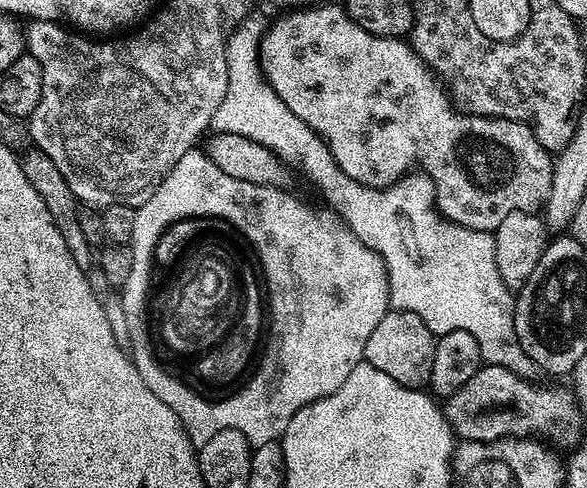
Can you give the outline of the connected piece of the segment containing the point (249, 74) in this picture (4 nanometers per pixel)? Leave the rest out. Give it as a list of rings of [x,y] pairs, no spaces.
[[[246,17],[228,32],[225,48],[227,49],[227,93],[223,97],[223,105],[215,109],[215,117],[211,124],[217,133],[239,133],[239,137],[247,137],[275,153],[290,168],[301,167],[325,194],[330,205],[342,223],[355,233],[363,245],[367,245],[383,261],[389,274],[389,306],[395,311],[410,311],[423,317],[423,325],[431,329],[434,336],[440,337],[452,331],[471,333],[475,341],[479,341],[479,353],[482,364],[490,367],[502,367],[524,379],[536,380],[539,369],[527,353],[523,353],[523,345],[519,345],[519,337],[515,337],[515,302],[514,292],[503,285],[503,277],[499,277],[499,269],[495,266],[495,241],[492,231],[476,231],[450,223],[441,218],[433,198],[433,183],[424,173],[406,173],[398,183],[391,187],[364,187],[359,181],[347,177],[343,169],[331,157],[329,147],[316,135],[311,128],[271,89],[261,71],[261,37],[267,30],[266,20]]]

